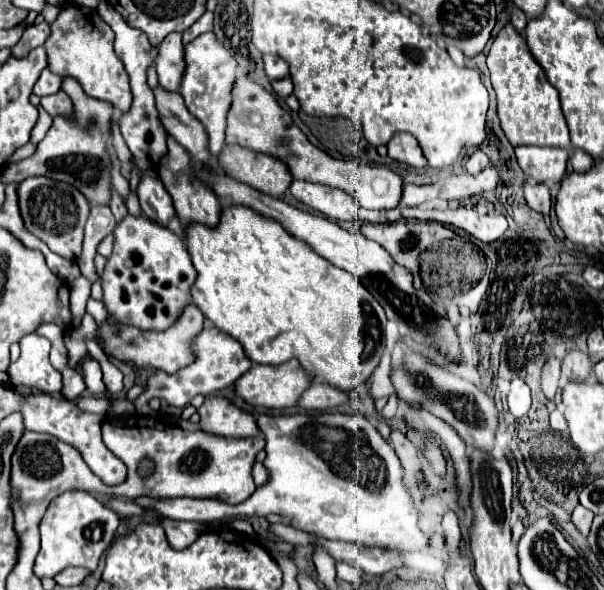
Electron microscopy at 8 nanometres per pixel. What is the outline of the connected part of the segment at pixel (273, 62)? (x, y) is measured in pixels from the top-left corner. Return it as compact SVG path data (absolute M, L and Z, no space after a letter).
M265 54L263 62L265 62L265 74L269 76L269 80L281 80L289 74L289 68L287 68L285 60L281 60L279 56Z

